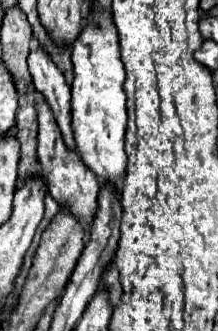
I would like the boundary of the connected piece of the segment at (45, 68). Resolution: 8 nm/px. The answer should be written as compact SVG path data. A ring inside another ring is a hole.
M36 49L28 57L30 75L34 81L34 89L44 97L44 101L50 105L54 119L60 127L62 141L68 149L74 149L74 135L72 135L72 115L70 115L70 87L66 83L66 77L62 71L50 61L50 57Z

